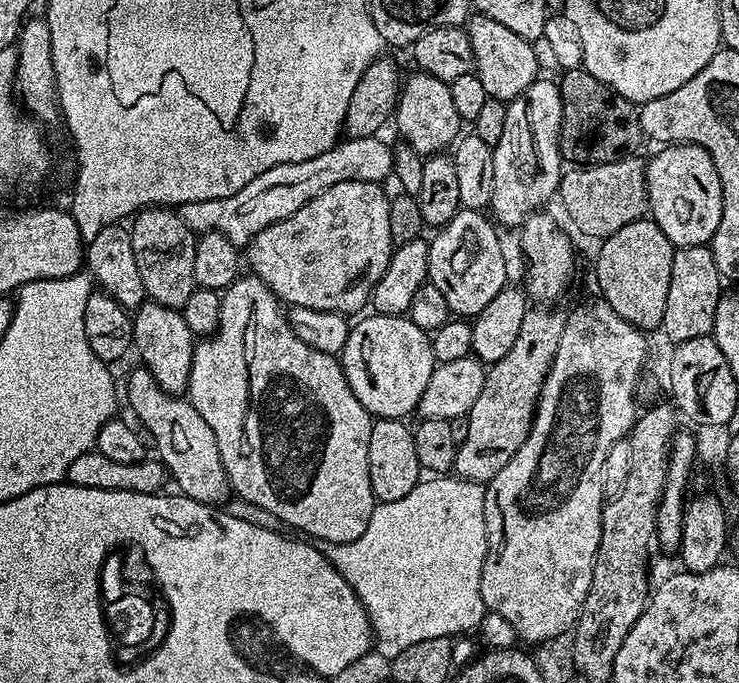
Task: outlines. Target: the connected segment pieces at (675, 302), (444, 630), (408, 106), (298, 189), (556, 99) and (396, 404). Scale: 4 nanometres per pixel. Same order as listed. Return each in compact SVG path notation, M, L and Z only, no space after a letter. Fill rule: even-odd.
M699 244L689 248L676 248L674 266L670 266L670 291L666 294L666 314L662 332L672 339L673 345L690 338L713 335L715 311L722 295L722 277L714 262L711 247Z
M440 474L435 478L424 478L414 486L414 490L410 490L410 494L406 494L406 498L398 498L398 502L377 503L370 514L370 522L366 522L366 530L362 530L362 535L354 538L354 542L331 544L325 540L315 541L317 550L332 563L334 570L338 570L338 574L342 574L342 578L346 578L350 590L354 590L354 594L358 594L372 627L372 639L377 653L391 658L402 654L402 650L408 649L409 646L414 646L417 642L426 642L429 638L442 638L443 636L456 638L459 632L468 632L471 628L472 631L479 629L486 611L482 602L482 566L488 549L486 518L484 517L484 490L485 485L461 480L455 474Z
M419 70L413 71L413 73L413 76L409 80L407 77L400 94L400 101L396 103L394 125L396 124L397 130L404 135L401 136L403 143L408 144L423 158L447 153L462 135L462 129L460 129L462 127L462 121L457 108L454 106L452 89L445 81L434 78L430 74Z
M379 135L366 138L344 138L335 147L318 154L318 158L306 158L302 162L286 162L258 174L254 182L246 182L238 194L230 198L210 198L202 202L183 205L182 215L188 229L197 234L217 232L237 246L247 246L266 226L274 226L290 214L302 210L306 202L318 198L330 186L338 182L374 182L380 184L393 175L393 149L380 141Z
M538 78L518 98L507 101L506 127L492 149L494 154L494 198L491 215L497 225L523 225L533 213L539 213L548 199L557 195L562 175L560 127L562 98L555 79Z
M368 314L365 320L351 325L346 338L344 351L338 357L344 368L346 382L350 382L350 390L354 390L354 398L362 402L362 406L373 418L382 420L398 420L408 418L420 407L420 399L430 382L430 374L436 369L437 359L432 352L432 341L429 333L420 329L407 315L381 316Z

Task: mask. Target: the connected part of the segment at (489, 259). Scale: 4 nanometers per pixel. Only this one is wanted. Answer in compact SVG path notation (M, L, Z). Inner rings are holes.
M461 208L428 245L428 280L446 298L450 312L460 318L475 318L509 283L497 225L484 215L475 208Z

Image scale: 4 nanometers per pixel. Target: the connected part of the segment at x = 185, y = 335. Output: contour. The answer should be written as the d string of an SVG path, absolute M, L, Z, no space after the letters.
M151 302L141 304L132 316L132 342L141 358L139 361L152 374L158 386L162 386L162 390L173 394L187 393L197 341L190 326L186 326L183 311Z

